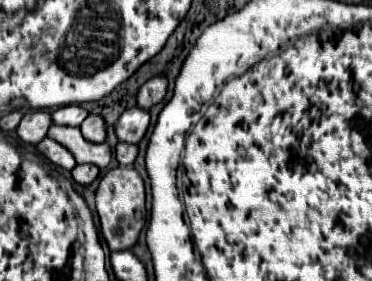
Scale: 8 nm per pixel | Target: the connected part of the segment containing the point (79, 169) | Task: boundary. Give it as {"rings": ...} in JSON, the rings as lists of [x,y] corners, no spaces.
{"rings":[[[77,165],[71,175],[79,185],[89,185],[99,175],[99,169],[95,165]]]}

